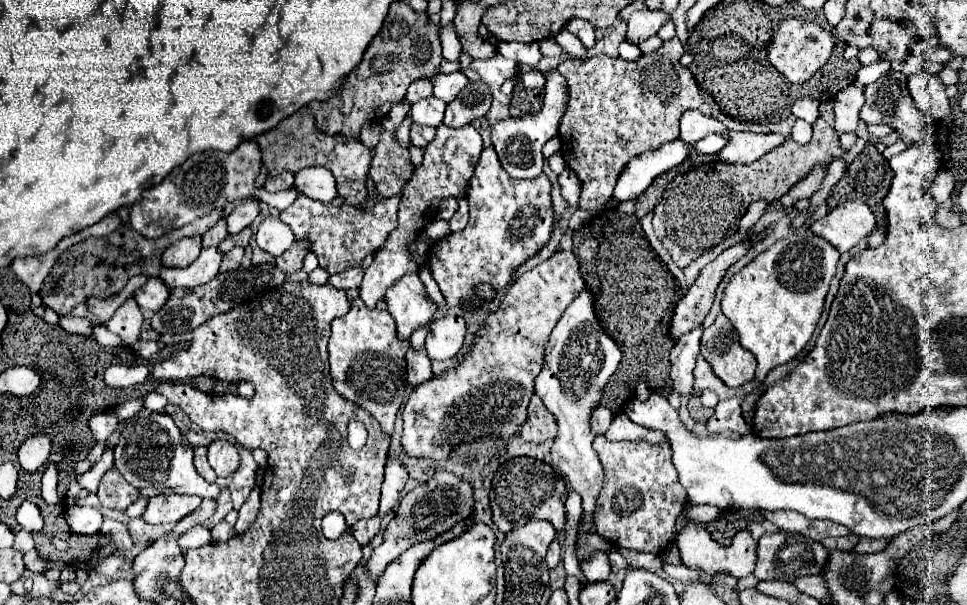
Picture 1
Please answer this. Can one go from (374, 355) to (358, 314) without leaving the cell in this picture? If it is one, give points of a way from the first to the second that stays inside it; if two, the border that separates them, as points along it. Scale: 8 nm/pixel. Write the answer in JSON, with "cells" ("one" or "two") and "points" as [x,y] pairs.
{"cells":"one","points":[[378,355],[380,347]]}

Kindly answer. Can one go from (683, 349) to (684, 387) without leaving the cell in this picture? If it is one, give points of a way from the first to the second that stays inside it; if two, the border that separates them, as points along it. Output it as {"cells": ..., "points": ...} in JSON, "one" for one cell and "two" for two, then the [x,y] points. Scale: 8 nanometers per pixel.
{"cells":"one","points":[[682,368]]}

